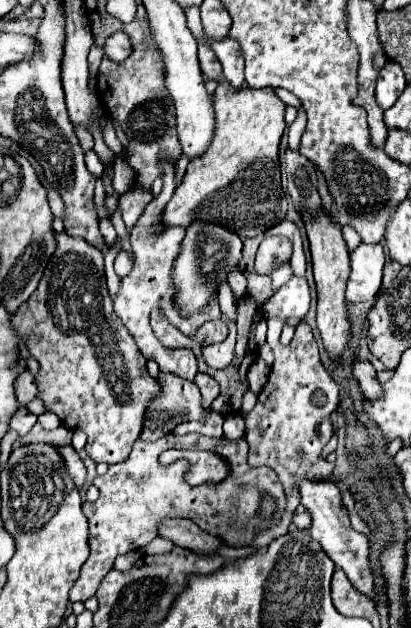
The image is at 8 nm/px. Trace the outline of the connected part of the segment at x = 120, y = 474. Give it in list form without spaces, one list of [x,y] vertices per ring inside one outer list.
[[[166,434],[166,436],[162,436],[160,440],[150,442],[150,444],[138,440],[138,444],[134,444],[130,456],[128,456],[124,462],[112,464],[104,476],[96,476],[96,478],[94,478],[94,486],[98,486],[100,498],[98,498],[96,502],[86,502],[86,504],[84,504],[84,514],[86,514],[88,524],[90,524],[90,556],[88,556],[88,560],[84,562],[78,580],[74,582],[74,586],[72,586],[72,590],[70,590],[70,602],[76,602],[76,600],[86,602],[90,596],[94,596],[96,590],[98,590],[98,586],[100,586],[100,582],[104,580],[104,576],[112,570],[116,556],[126,554],[126,552],[130,552],[130,550],[140,550],[140,548],[144,548],[146,544],[150,544],[150,542],[158,536],[158,528],[160,528],[160,524],[162,524],[166,518],[188,518],[188,520],[192,520],[194,524],[198,524],[202,530],[206,530],[206,532],[218,536],[218,538],[220,538],[222,542],[226,542],[226,546],[228,546],[228,540],[230,540],[228,536],[230,536],[232,530],[236,530],[236,524],[240,522],[240,518],[236,520],[236,506],[248,506],[248,480],[250,480],[252,486],[256,486],[256,488],[262,490],[262,492],[270,492],[270,494],[278,500],[278,512],[274,514],[274,520],[270,520],[268,524],[248,526],[250,534],[254,534],[254,538],[256,538],[262,530],[266,530],[266,528],[270,528],[270,526],[274,526],[274,524],[278,524],[278,522],[282,520],[284,510],[286,510],[286,494],[284,494],[284,488],[282,488],[282,484],[280,484],[280,480],[278,480],[278,476],[276,476],[276,472],[274,472],[272,468],[248,468],[246,460],[244,460],[246,454],[248,454],[248,444],[246,444],[244,438],[238,440],[238,442],[230,442],[230,440],[226,440],[226,438],[222,438],[222,440],[204,438],[204,436],[198,438],[198,442],[196,442],[194,448],[214,450],[214,452],[218,452],[220,456],[224,456],[224,458],[228,460],[228,464],[234,464],[234,482],[202,484],[202,486],[190,486],[190,484],[184,480],[184,476],[186,476],[186,460],[176,460],[176,462],[172,462],[172,464],[168,464],[168,466],[162,466],[162,464],[158,462],[158,454],[160,454],[164,448],[178,446],[178,444],[180,444],[180,446],[190,446],[190,444],[182,444],[182,436],[170,436],[170,434]]]

